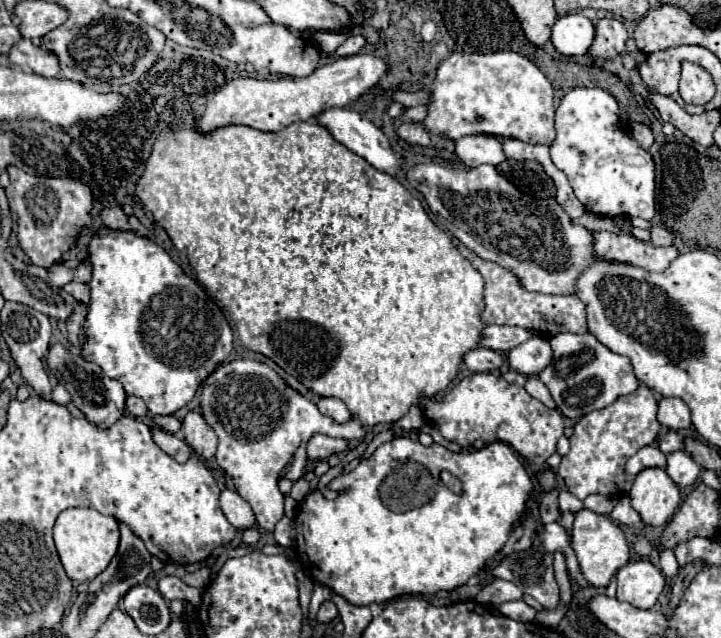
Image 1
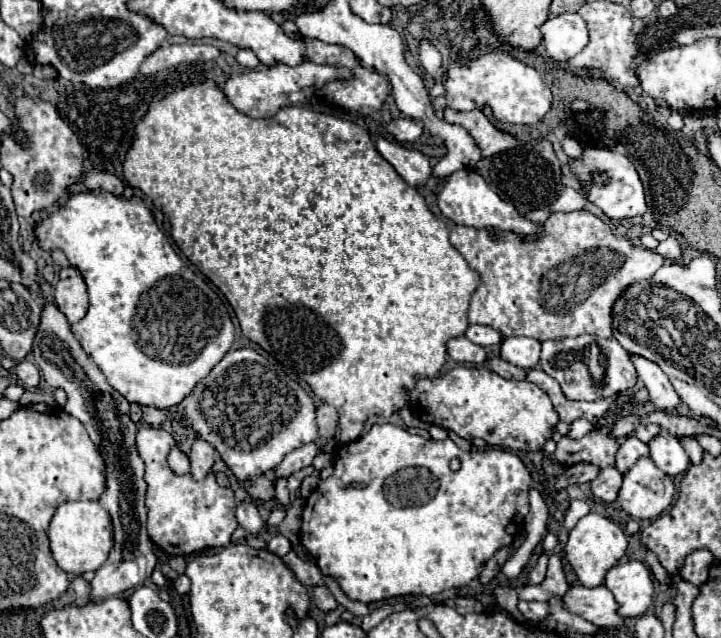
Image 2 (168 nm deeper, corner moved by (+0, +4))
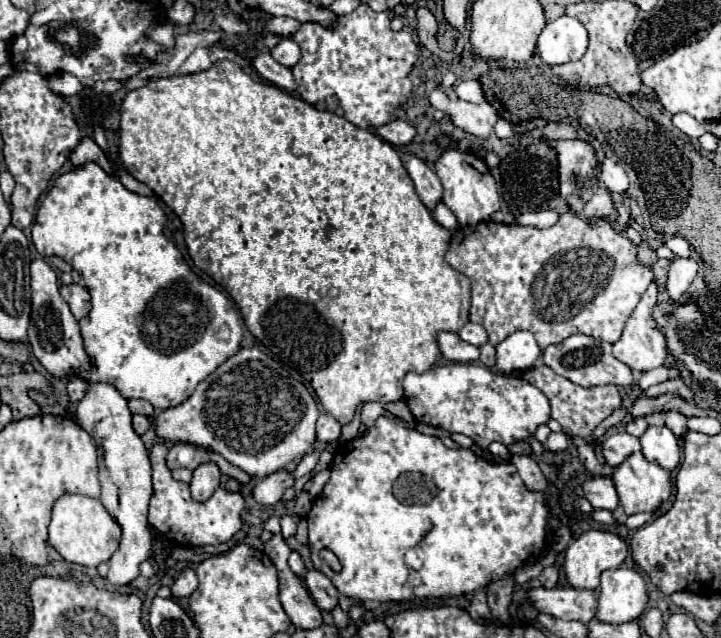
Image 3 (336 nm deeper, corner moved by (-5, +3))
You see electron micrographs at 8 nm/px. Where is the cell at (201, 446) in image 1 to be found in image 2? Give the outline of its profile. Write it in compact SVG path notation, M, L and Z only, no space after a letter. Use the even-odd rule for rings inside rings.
M197 436L195 442L193 442L189 460L191 460L191 474L193 474L193 478L203 480L205 474L211 472L211 466L215 462L215 448L207 440Z

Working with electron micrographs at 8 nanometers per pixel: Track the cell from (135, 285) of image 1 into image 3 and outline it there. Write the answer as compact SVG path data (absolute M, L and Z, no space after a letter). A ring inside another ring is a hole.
M84 163L82 167L74 169L74 171L68 171L68 173L62 173L56 181L54 181L54 187L48 191L48 195L44 197L40 209L38 209L38 215L36 215L36 223L32 227L32 241L36 239L36 251L44 257L52 257L52 255L58 255L62 257L66 263L70 263L74 267L74 271L80 273L80 285L88 289L90 293L90 303L92 303L92 309L86 317L82 317L78 321L80 325L80 335L82 335L82 341L84 341L84 351L86 355L90 357L90 363L94 363L94 367L90 367L88 371L80 373L82 379L90 381L90 383L110 383L114 385L122 397L126 399L148 399L154 407L160 407L160 409L170 409L170 407L176 407L180 403L184 403L196 389L196 385L200 381L204 381L218 365L222 365L230 355L234 355L238 349L240 349L240 341L242 341L242 325L240 325L240 315L238 315L238 309L234 305L234 301L228 297L228 293L224 293L220 287L216 287L214 283L206 283L204 279L200 279L196 273L192 273L192 269L188 267L188 263L182 259L182 253L176 249L176 245L172 241L168 241L162 233L164 229L164 223L166 223L166 215L158 203L158 199L154 197L144 197L144 195L138 195L138 193L132 193L128 191L120 179L116 175L110 175L106 173L98 163ZM226 323L230 327L230 339L228 341L218 341L214 337L216 329Z

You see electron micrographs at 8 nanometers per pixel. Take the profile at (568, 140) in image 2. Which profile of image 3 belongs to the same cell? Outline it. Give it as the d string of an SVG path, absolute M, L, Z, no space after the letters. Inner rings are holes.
M610 159L600 163L598 181L604 187L608 187L612 193L620 193L622 195L622 193L628 191L628 175L626 175L626 171L618 163L614 163Z

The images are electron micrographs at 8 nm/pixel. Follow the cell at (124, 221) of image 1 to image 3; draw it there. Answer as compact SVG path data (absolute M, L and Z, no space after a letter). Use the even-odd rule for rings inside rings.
M84 137L84 139L80 141L80 145L72 151L70 161L72 161L74 167L80 167L80 165L86 163L86 161L94 161L94 163L98 163L104 171L114 173L110 161L108 161L108 157L104 155L104 151L102 151L102 149L100 149L100 147L90 139L90 137Z

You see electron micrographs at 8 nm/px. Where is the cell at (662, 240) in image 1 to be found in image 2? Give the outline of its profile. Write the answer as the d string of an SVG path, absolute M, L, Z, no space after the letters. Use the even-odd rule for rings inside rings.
M669 236L667 240L659 242L657 252L661 256L665 256L667 260L673 260L673 262L679 262L681 260L681 248L679 248L679 242L675 240L675 236Z

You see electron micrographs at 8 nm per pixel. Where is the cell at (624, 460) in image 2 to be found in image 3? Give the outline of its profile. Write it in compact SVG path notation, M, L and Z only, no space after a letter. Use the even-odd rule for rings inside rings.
M626 431L606 435L604 441L600 443L600 455L602 455L604 463L610 465L610 467L616 467L618 463L622 463L634 451L640 451L638 437L628 435Z

